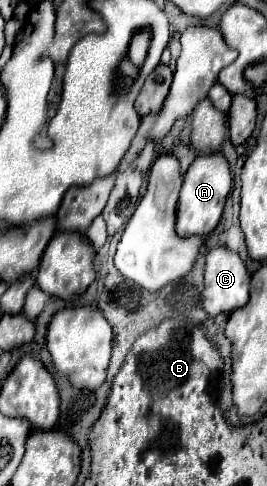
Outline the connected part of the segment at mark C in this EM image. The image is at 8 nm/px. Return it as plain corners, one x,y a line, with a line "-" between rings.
225,246
213,248
205,264
203,308
209,316
229,314
249,300
249,272
237,252

